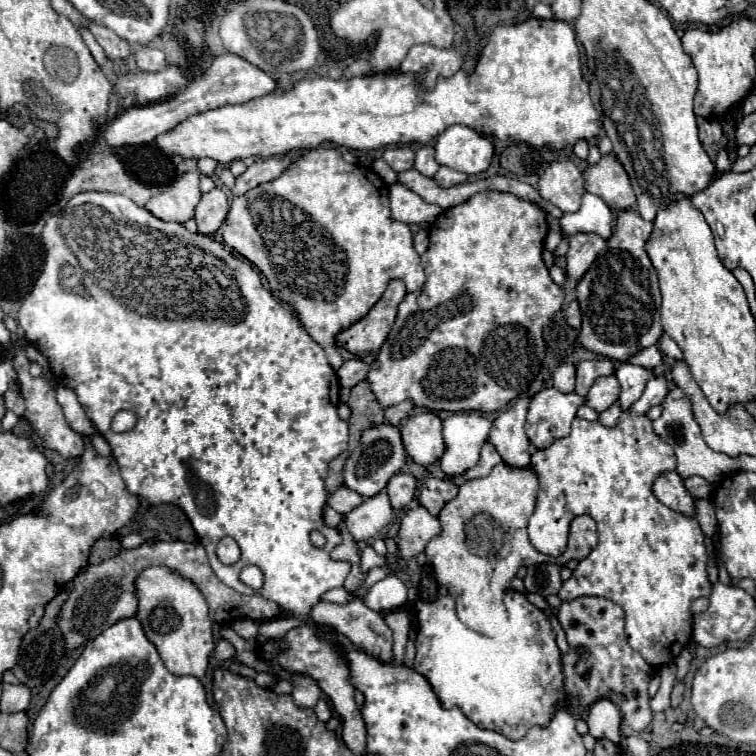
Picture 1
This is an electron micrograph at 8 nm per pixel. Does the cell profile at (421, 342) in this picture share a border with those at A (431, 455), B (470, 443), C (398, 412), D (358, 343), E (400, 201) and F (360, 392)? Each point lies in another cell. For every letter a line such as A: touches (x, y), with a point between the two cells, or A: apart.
A: touches (427, 409)
B: touches (473, 410)
C: touches (403, 401)
D: touches (393, 323)
E: touches (436, 218)
F: touches (374, 394)

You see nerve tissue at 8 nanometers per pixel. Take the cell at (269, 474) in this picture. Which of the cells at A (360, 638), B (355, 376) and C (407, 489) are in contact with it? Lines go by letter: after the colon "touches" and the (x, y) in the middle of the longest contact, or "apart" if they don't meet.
A: touches (310, 612)
B: touches (337, 378)
C: apart

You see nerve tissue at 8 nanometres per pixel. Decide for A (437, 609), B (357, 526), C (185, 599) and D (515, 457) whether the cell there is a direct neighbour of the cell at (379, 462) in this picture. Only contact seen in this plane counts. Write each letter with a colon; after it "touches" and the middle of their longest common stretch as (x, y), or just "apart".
A: apart
B: touches (374, 494)
C: apart
D: apart

